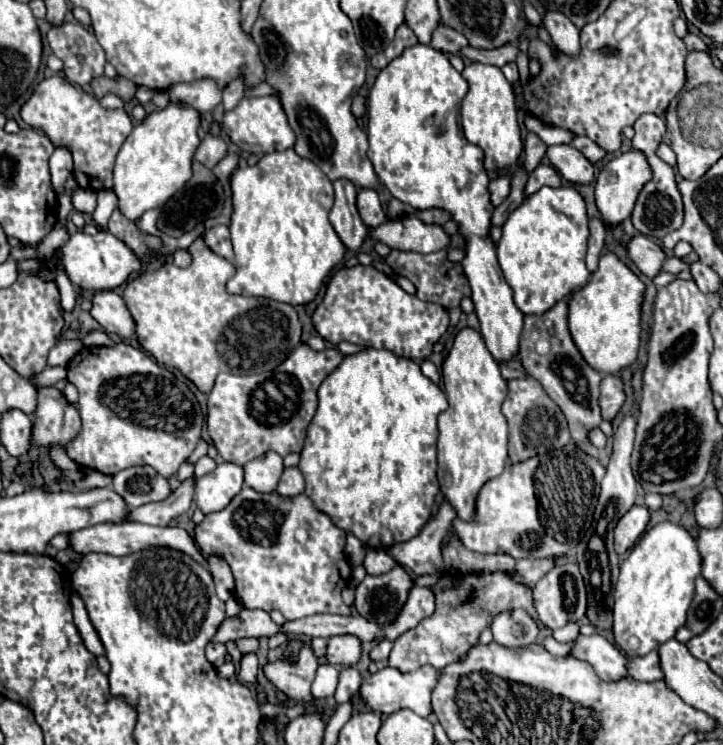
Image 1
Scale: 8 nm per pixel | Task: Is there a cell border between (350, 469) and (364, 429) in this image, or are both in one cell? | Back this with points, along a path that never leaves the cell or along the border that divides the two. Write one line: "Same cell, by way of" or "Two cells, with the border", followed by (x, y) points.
Same cell, by way of (354, 449)

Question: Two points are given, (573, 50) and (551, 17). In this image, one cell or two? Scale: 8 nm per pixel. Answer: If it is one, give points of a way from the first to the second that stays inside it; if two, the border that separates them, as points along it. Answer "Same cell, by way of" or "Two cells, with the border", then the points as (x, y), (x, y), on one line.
Same cell, by way of (552, 29)

